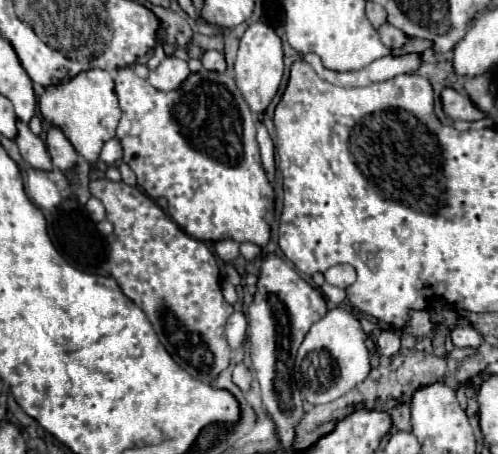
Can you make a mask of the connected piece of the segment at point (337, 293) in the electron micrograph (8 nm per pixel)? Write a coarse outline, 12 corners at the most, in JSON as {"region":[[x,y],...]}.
{"region":[[328,283],[320,287],[324,297],[334,305],[344,301],[344,291]]}

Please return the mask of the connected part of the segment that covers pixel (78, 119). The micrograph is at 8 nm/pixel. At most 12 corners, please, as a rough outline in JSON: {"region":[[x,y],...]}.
{"region":[[110,71],[42,91],[38,107],[96,163],[120,109]]}

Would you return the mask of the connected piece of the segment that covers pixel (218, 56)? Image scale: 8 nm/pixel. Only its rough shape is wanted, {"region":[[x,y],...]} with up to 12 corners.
{"region":[[206,51],[202,65],[208,71],[224,73],[224,53]]}

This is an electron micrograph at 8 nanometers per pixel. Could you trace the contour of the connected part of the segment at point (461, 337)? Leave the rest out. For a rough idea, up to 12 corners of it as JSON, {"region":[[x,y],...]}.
{"region":[[470,325],[452,329],[454,347],[478,347],[480,337]]}

